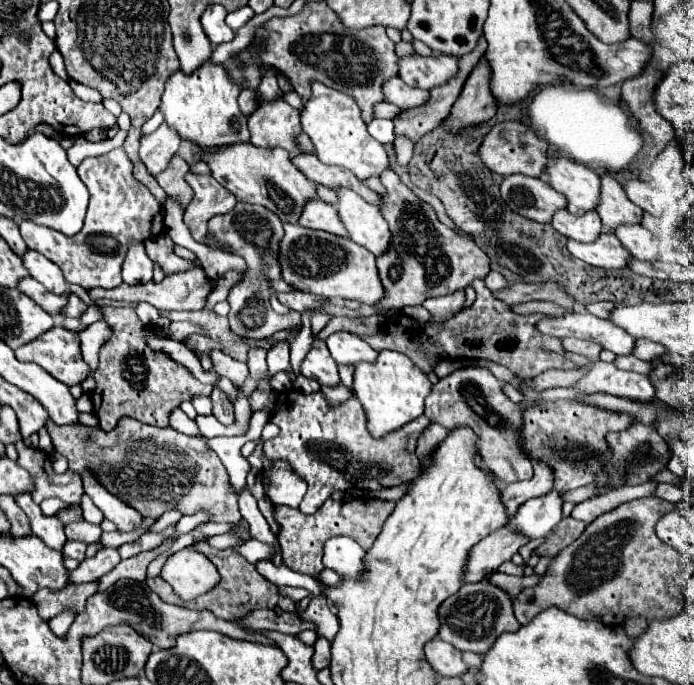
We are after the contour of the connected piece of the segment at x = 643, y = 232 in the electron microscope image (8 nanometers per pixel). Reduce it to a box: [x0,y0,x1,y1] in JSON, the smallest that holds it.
[614,224,658,260]

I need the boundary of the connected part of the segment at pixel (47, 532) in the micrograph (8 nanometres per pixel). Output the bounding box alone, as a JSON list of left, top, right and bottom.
[14,494,66,550]

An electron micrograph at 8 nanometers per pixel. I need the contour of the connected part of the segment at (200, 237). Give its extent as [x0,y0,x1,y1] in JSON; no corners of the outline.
[186,176,236,244]

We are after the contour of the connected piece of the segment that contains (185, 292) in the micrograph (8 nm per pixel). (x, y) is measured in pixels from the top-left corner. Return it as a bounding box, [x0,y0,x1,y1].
[88,266,210,310]

